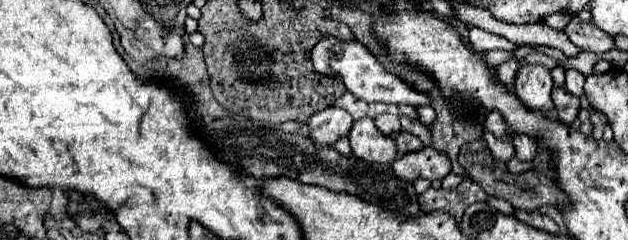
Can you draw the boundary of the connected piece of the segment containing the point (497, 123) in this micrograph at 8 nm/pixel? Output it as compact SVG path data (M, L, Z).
M489 112L485 118L485 126L489 132L495 132L495 136L499 136L499 138L505 134L505 128L507 128L499 112Z

